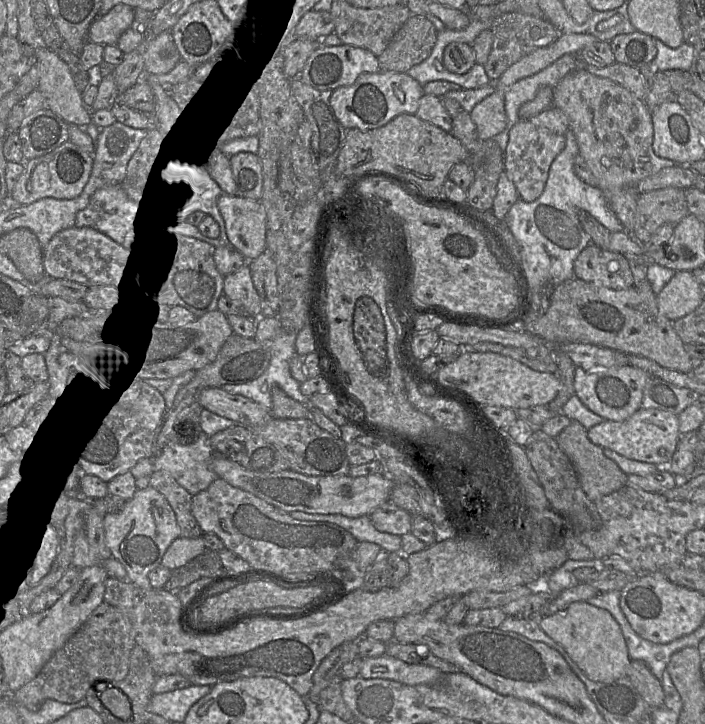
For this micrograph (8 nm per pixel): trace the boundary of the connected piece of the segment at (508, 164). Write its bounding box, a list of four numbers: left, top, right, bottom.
[504,119,565,202]

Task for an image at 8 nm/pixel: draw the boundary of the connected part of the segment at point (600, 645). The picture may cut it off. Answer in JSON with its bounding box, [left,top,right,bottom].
[539,601,631,683]

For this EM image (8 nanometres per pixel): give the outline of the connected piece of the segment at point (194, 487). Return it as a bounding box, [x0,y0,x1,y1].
[153,431,219,496]

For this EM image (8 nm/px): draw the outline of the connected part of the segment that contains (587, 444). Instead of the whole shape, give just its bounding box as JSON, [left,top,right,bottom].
[555,420,628,502]

